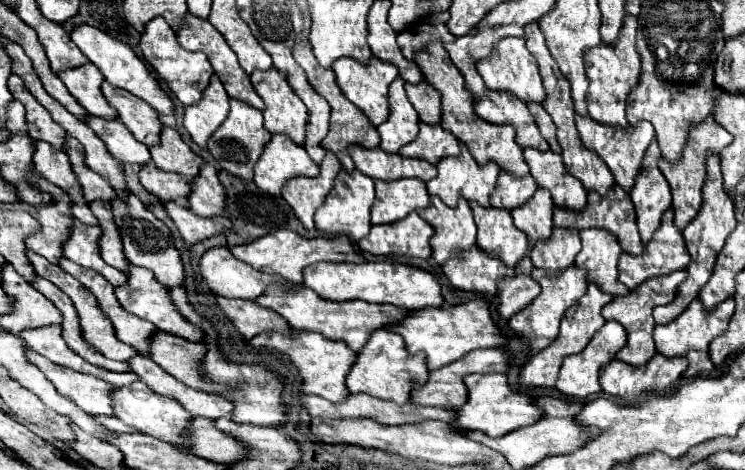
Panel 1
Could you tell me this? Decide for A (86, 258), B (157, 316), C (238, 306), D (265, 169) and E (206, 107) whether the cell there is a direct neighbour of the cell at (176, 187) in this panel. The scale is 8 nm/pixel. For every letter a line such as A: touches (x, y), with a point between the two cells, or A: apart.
A: apart
B: apart
C: apart
D: apart
E: apart

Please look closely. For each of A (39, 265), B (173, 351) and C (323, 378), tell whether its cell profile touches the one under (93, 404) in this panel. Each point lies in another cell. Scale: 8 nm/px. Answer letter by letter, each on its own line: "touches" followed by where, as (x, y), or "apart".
A: apart
B: apart
C: apart

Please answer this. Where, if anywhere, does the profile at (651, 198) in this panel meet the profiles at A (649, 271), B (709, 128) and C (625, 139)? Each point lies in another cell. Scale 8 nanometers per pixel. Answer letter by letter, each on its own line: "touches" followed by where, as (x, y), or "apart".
A: touches (658, 227)
B: touches (666, 180)
C: touches (641, 165)

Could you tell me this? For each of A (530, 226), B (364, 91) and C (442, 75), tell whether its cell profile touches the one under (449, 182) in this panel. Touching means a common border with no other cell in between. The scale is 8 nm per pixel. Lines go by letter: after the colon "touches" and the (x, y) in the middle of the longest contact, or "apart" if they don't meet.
A: apart
B: apart
C: touches (475, 160)

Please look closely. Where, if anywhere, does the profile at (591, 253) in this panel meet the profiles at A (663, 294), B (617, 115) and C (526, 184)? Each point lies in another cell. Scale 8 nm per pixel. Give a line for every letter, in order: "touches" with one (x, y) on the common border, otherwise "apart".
A: touches (622, 296)
B: apart
C: apart

